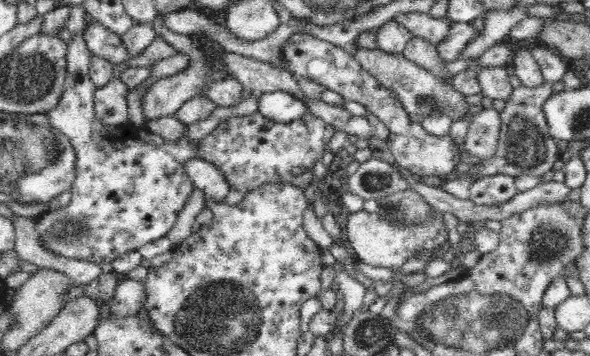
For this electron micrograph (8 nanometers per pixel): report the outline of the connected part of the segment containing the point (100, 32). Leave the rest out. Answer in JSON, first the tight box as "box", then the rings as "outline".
{"box":[84,21,139,64],"outline":[[[92,21],[86,25],[84,40],[92,54],[101,56],[113,64],[127,62],[130,58],[139,55],[130,54],[125,49],[122,38],[97,21]]]}

